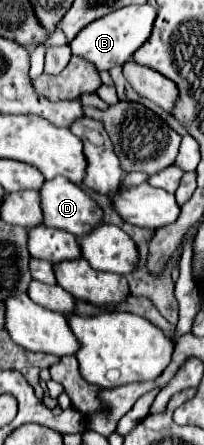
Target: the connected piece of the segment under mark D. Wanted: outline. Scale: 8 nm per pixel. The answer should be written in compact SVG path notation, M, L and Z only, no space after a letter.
M64 177L46 181L40 195L46 227L56 227L76 237L84 237L104 223L102 207L98 207L86 191Z

